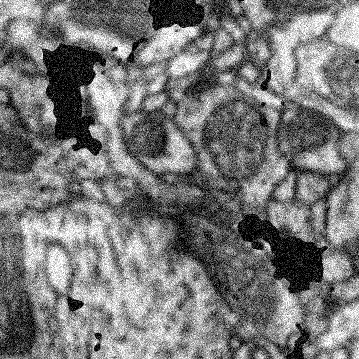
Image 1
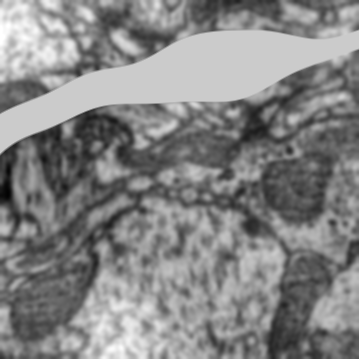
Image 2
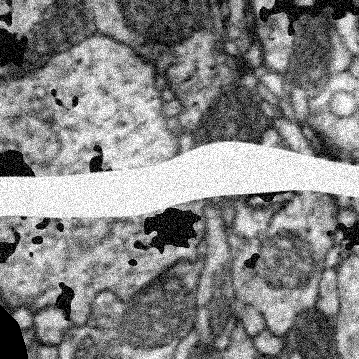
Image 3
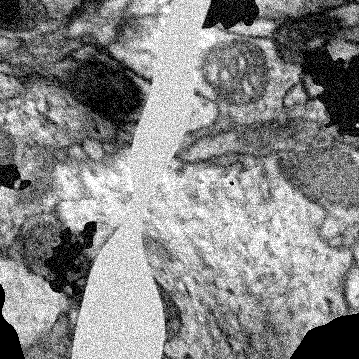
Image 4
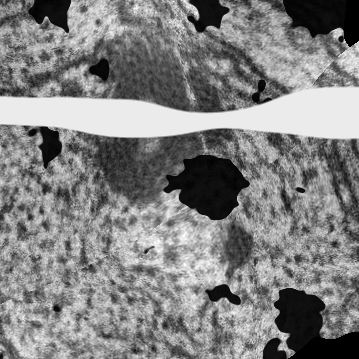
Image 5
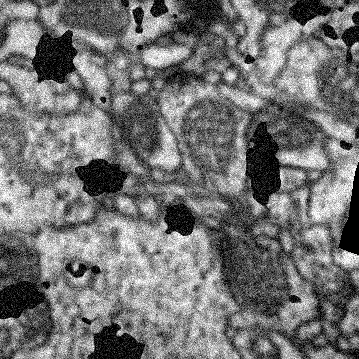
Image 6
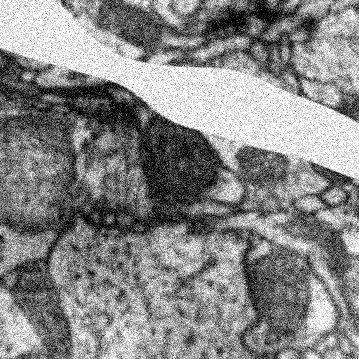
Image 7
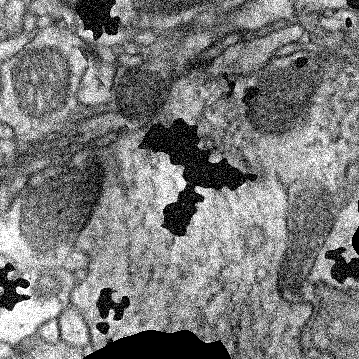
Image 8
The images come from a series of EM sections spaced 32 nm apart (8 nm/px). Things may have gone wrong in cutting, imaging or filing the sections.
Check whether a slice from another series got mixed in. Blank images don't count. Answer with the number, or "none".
5

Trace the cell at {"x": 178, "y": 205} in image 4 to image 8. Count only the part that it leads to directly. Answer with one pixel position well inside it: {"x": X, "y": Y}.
{"x": 181, "y": 276}

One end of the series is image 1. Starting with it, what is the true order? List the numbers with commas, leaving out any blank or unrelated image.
1, 6, 8, 4, 2, 3, 7

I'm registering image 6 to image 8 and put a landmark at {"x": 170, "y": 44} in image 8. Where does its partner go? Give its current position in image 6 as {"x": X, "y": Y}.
{"x": 105, "y": 70}

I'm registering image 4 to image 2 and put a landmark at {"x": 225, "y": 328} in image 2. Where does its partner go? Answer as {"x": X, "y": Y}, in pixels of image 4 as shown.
{"x": 186, "y": 256}

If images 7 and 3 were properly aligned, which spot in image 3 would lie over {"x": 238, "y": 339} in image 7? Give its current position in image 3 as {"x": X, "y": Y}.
{"x": 101, "y": 286}

